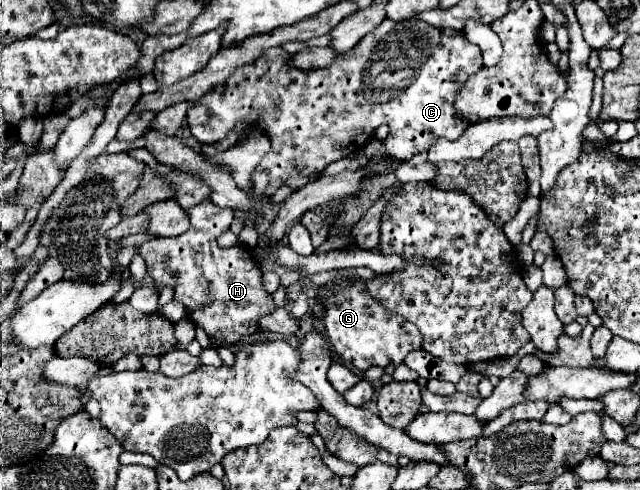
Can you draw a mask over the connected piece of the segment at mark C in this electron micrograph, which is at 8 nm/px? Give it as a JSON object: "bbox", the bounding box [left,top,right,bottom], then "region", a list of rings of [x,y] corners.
{"bbox":[188,19,480,197],"region":[[[384,19],[368,33],[368,37],[362,37],[348,53],[338,55],[334,63],[324,69],[302,71],[290,67],[288,53],[282,47],[264,51],[256,61],[242,65],[236,69],[236,73],[232,73],[232,77],[228,77],[228,81],[216,89],[210,89],[200,101],[196,101],[194,107],[188,109],[188,125],[200,143],[220,141],[234,129],[238,121],[248,121],[250,125],[260,127],[270,137],[272,151],[266,153],[256,167],[252,189],[258,195],[272,197],[282,185],[288,185],[294,191],[302,189],[312,179],[320,177],[330,163],[360,151],[382,123],[390,127],[386,151],[400,161],[408,161],[416,153],[428,151],[440,137],[456,141],[470,123],[466,117],[456,113],[454,101],[468,77],[480,71],[480,67],[480,47],[472,45],[462,33],[432,27],[420,19]]]}

